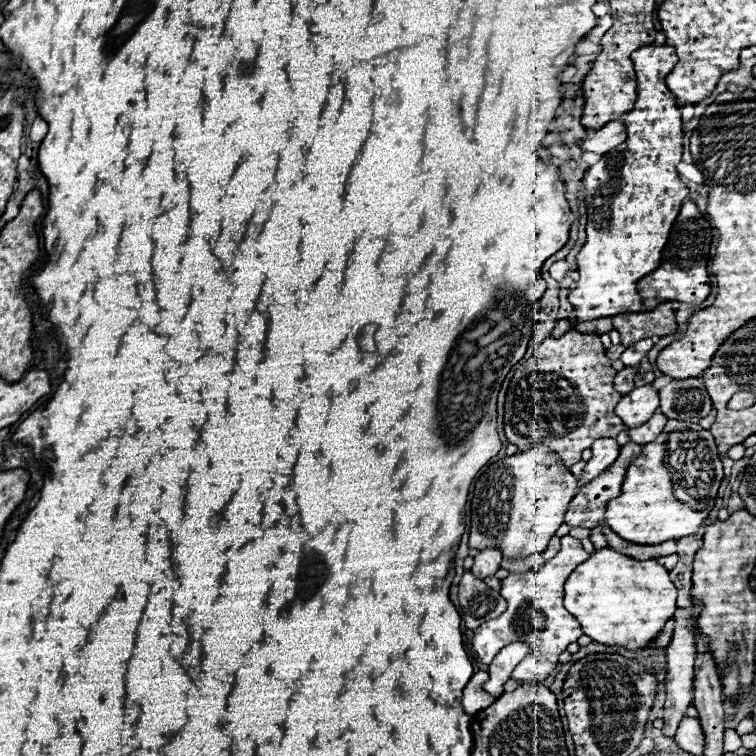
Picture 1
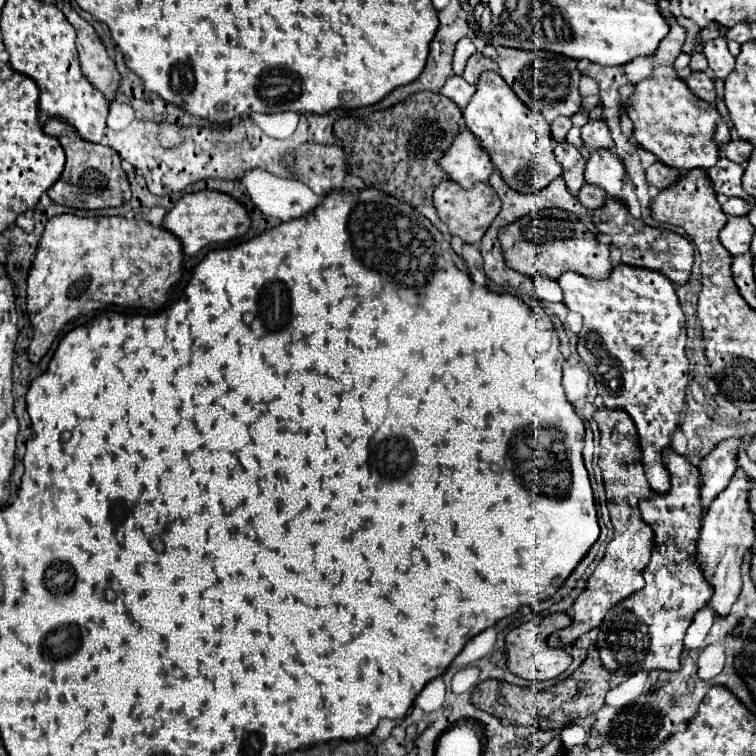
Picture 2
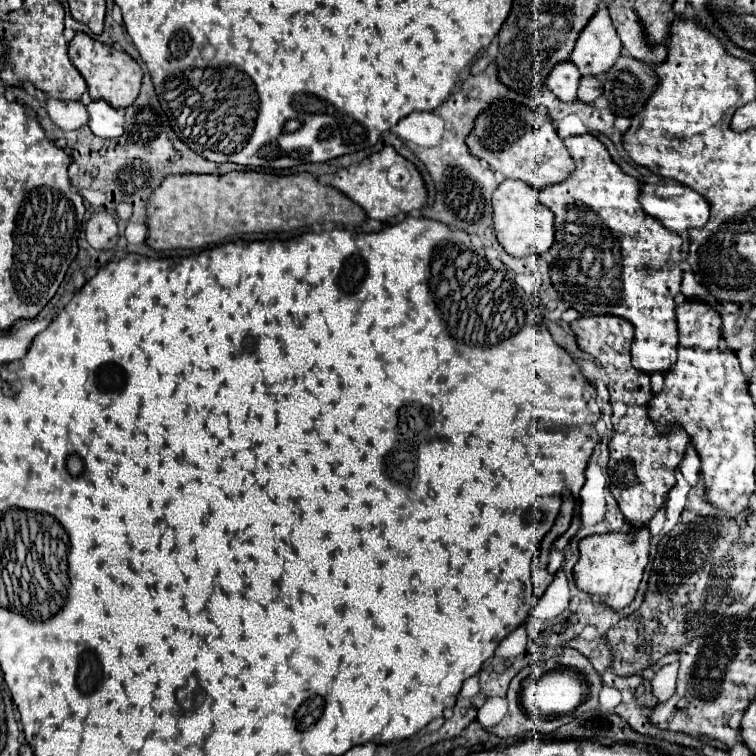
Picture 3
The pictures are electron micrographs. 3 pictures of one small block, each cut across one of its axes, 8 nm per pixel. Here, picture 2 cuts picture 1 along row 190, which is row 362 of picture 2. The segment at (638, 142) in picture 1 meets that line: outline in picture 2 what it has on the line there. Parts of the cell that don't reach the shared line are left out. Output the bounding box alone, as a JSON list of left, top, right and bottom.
[558,264,688,492]

